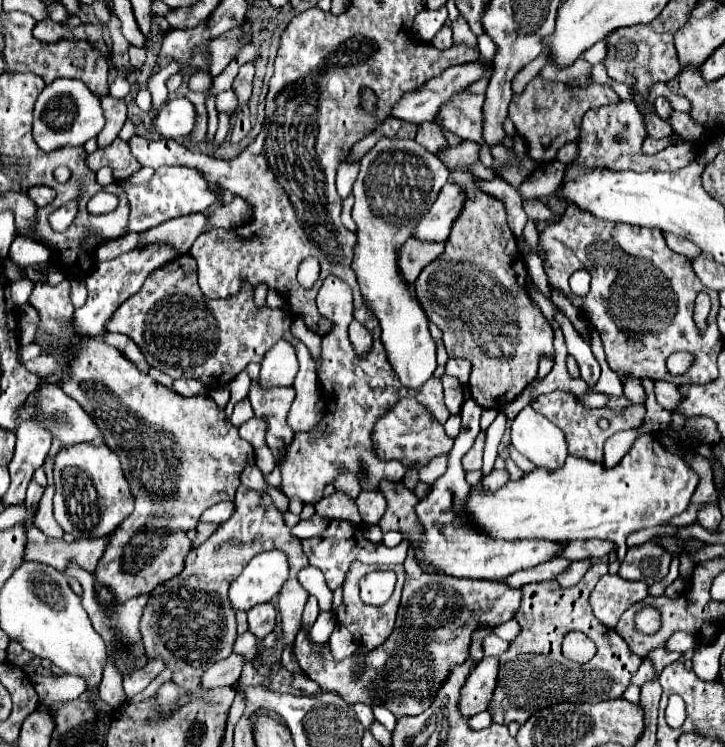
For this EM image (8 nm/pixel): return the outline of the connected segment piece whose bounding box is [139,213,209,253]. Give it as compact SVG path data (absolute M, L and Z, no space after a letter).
M195 213L187 217L177 217L175 221L165 221L163 225L157 225L155 229L149 229L141 241L141 245L147 243L173 243L181 253L187 253L191 243L199 237L199 233L207 225L207 213Z

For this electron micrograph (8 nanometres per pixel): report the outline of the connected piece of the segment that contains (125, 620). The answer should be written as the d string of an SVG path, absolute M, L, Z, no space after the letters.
M69 565L67 571L65 571L65 575L77 577L79 583L83 585L83 589L85 589L85 593L83 593L83 607L85 607L85 611L89 613L89 619L91 619L95 631L105 639L107 651L111 653L117 643L127 641L127 645L131 645L131 649L133 649L133 655L139 657L137 665L143 667L143 665L147 663L147 657L145 657L145 651L143 651L143 647L141 647L141 643L139 643L139 641L141 641L141 635L139 635L139 619L141 619L143 607L145 607L145 603L147 603L149 597L147 597L147 595L139 595L139 597L133 597L133 599L129 599L129 601L125 601L125 603L117 603L113 609L103 609L103 607L97 603L97 599L95 599L95 583L93 583L93 577L91 577L85 569L81 569L81 567L77 567L77 565Z

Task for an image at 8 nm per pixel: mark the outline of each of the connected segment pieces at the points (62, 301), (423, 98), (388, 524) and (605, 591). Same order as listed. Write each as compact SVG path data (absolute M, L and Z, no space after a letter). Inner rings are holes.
M35 281L35 287L31 291L29 303L39 311L41 315L41 331L43 333L61 333L65 321L71 319L71 313L75 311L69 299L71 285L69 281L63 281L55 287Z
M473 61L473 63L463 63L463 65L455 65L451 69L447 69L445 73L433 77L431 81L427 81L427 85L423 85L421 89L407 93L395 107L393 107L393 115L399 119L405 119L409 123L421 125L425 121L433 121L435 113L439 111L439 105L443 105L443 101L447 101L447 97L453 97L455 93L467 89L471 83L475 83L481 77L491 77L493 73L493 63L491 61Z
M383 481L379 491L383 491L387 499L387 513L383 515L383 521L379 521L383 535L389 531L400 531L415 541L422 538L424 530L415 513L417 497L413 491L409 491L403 483L389 481Z
M603 575L597 587L591 591L589 603L595 617L611 627L617 623L621 613L635 601L643 599L649 593L649 587L635 581L625 581L619 575Z

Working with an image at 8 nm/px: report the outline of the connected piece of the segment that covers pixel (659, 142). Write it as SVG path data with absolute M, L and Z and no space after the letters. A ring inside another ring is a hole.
M647 137L647 139L643 141L641 151L647 153L647 155L653 155L653 153L663 151L667 145L669 145L669 137L667 137L667 139L653 139L653 137Z

